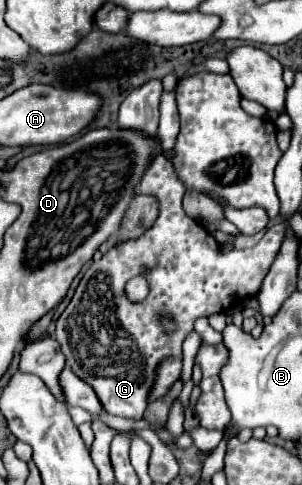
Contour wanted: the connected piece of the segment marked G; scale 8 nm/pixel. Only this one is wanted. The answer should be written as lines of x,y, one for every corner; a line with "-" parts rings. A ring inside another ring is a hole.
170,213
160,215
158,221
152,225
152,229
148,229
142,237
138,237
136,241
126,241
116,245
98,263
92,263
92,267
84,273
70,305
56,321
56,341
64,351
66,365
96,391
100,403
108,413
142,419
142,413
146,409
152,391
152,381
156,379
156,371
162,359
182,357
182,337
188,337
188,333
194,331
194,321
198,317
210,317
212,313
222,313
232,305
240,305
244,303
244,299
254,297
280,249
282,239
284,239
284,225
278,223
264,233
262,241
256,247
242,251
232,249
230,253
222,253
212,233
200,227
196,219
180,213
174,225
174,221
170,221
-
144,265
148,267
144,277
150,283
150,295
144,301
134,303
128,299
124,287
132,277
142,275
140,267
-
160,311
172,311
172,317
176,317
178,323
176,333
172,335
162,333
162,327
158,323

